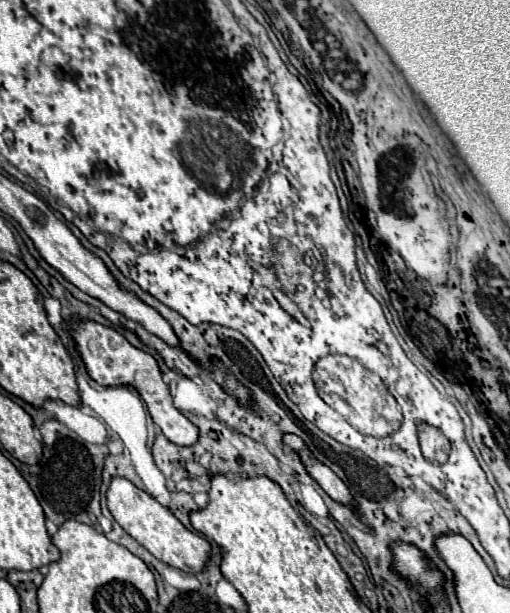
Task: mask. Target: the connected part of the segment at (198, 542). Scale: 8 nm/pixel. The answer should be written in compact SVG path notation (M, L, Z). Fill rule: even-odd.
M112 478L110 488L106 492L108 510L114 516L114 520L138 542L142 544L152 556L162 560L164 564L184 570L188 574L200 572L204 568L204 560L208 560L210 544L206 538L198 536L196 532L190 532L168 508L164 508L160 502L156 502L152 496L148 496L144 490L136 488L126 478Z

